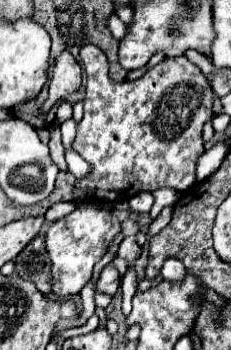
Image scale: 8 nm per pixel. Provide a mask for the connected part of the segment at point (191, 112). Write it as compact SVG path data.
M84 45L80 49L80 61L86 71L86 99L84 99L84 117L78 123L74 151L90 163L92 175L78 181L78 189L86 193L86 197L98 201L128 201L140 191L154 191L160 187L170 187L176 191L186 191L196 183L196 161L204 153L202 141L202 125L214 115L212 103L214 93L190 61L182 57L166 57L152 69L144 73L144 77L136 81L114 83L108 77L108 61L106 55L96 45Z

